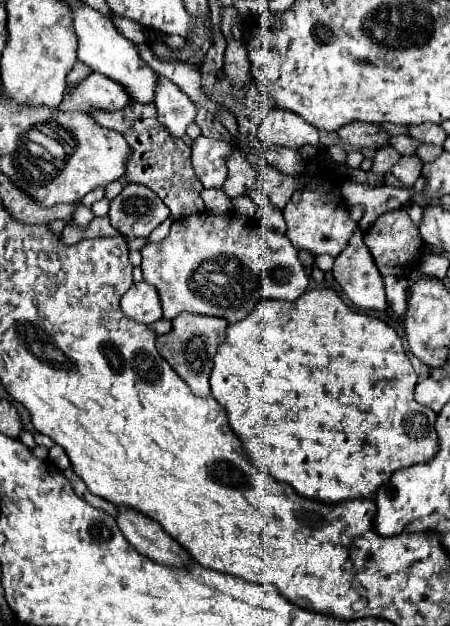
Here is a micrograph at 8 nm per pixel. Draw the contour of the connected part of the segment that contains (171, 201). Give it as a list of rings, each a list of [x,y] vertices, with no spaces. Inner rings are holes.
[[[131,103],[119,111],[89,111],[89,115],[107,129],[113,129],[123,135],[123,139],[131,147],[131,155],[127,159],[125,177],[131,183],[147,185],[151,191],[155,191],[163,203],[171,209],[171,215],[175,219],[185,219],[193,213],[203,213],[205,205],[201,199],[203,185],[195,177],[195,171],[191,167],[191,149],[183,143],[183,139],[175,139],[167,133],[167,129],[161,127],[157,121],[157,109],[153,103],[141,105]]]

